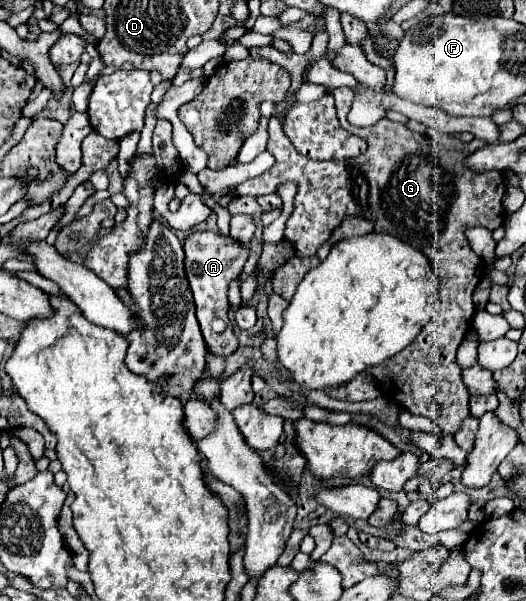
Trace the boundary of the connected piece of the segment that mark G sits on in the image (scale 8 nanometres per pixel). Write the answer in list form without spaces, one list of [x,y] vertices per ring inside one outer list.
[[[301,82],[299,90],[293,92],[295,102],[293,104],[301,104],[301,102],[311,102],[311,100],[319,100],[321,96],[331,94],[335,98],[335,102],[339,104],[339,122],[341,126],[345,126],[347,132],[355,132],[355,136],[361,136],[367,140],[367,152],[353,158],[353,160],[327,160],[327,162],[319,162],[319,160],[309,160],[305,156],[301,156],[287,140],[287,136],[283,134],[281,128],[281,118],[277,114],[273,114],[269,118],[269,152],[277,158],[275,164],[263,172],[257,178],[251,178],[243,184],[237,186],[237,194],[245,196],[245,194],[267,194],[267,192],[277,192],[277,188],[285,182],[295,182],[297,184],[297,194],[293,200],[293,212],[285,224],[285,240],[293,244],[295,256],[297,258],[309,257],[309,253],[315,253],[327,241],[329,234],[341,224],[343,218],[347,216],[363,216],[375,222],[375,230],[379,232],[389,232],[395,234],[397,238],[415,244],[415,248],[421,248],[423,252],[429,254],[429,258],[433,260],[437,274],[441,276],[441,290],[439,290],[439,302],[437,302],[437,316],[433,316],[429,320],[429,324],[425,324],[425,328],[421,328],[421,334],[417,336],[417,340],[413,340],[405,350],[401,350],[397,356],[393,356],[393,360],[385,360],[385,364],[367,368],[367,372],[379,380],[381,386],[387,386],[387,382],[391,384],[391,398],[395,402],[401,402],[403,408],[407,408],[411,414],[423,414],[429,416],[445,434],[455,434],[461,424],[471,416],[469,412],[469,392],[461,380],[461,368],[455,362],[455,354],[459,344],[465,338],[465,332],[469,330],[469,322],[475,316],[475,304],[473,304],[473,290],[477,288],[477,284],[481,282],[481,260],[479,256],[471,250],[469,242],[467,242],[467,228],[469,226],[503,226],[503,218],[505,218],[505,208],[501,204],[501,196],[505,192],[505,178],[503,172],[499,170],[491,170],[491,172],[473,172],[469,168],[463,166],[463,158],[469,152],[475,152],[477,148],[483,148],[485,142],[483,140],[471,140],[467,144],[465,150],[455,152],[455,150],[445,150],[441,148],[437,142],[433,142],[429,136],[417,136],[417,138],[409,138],[409,130],[399,124],[393,122],[389,118],[379,120],[375,126],[369,128],[355,128],[347,122],[347,112],[351,108],[351,98],[349,98],[349,88],[341,86],[341,88],[327,88],[323,84],[313,84],[313,82]]]

